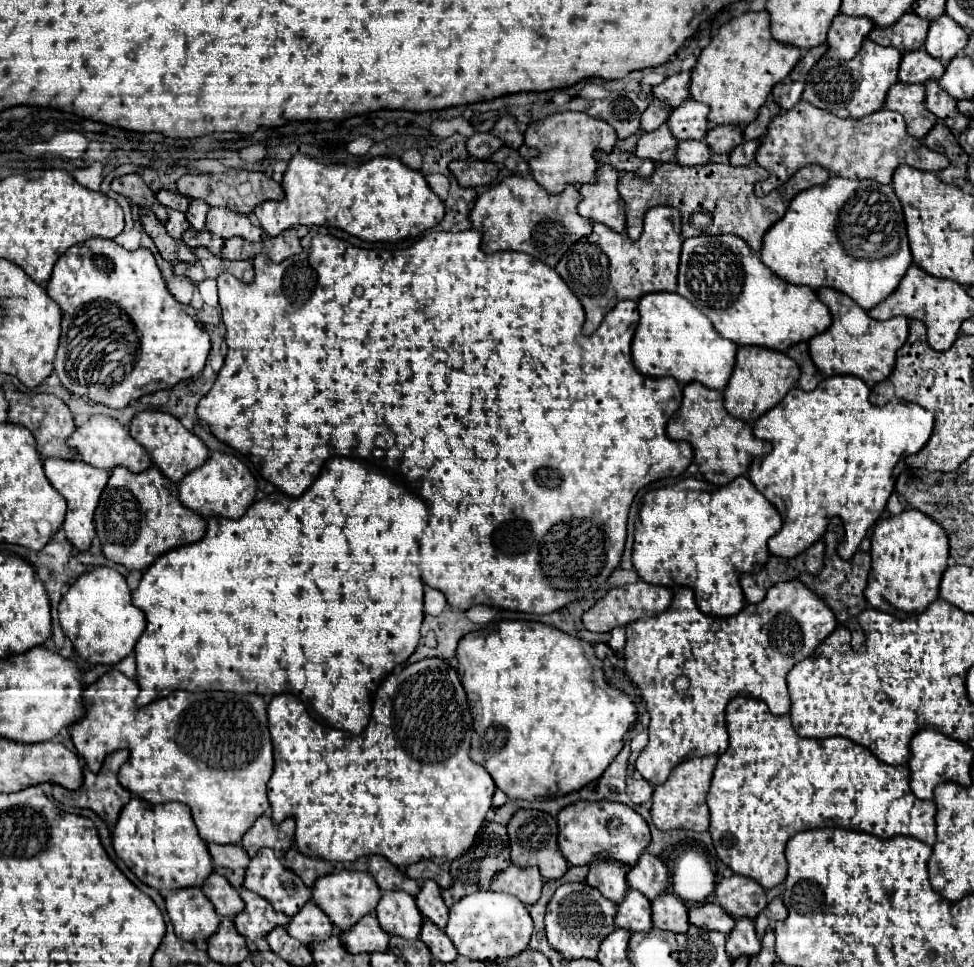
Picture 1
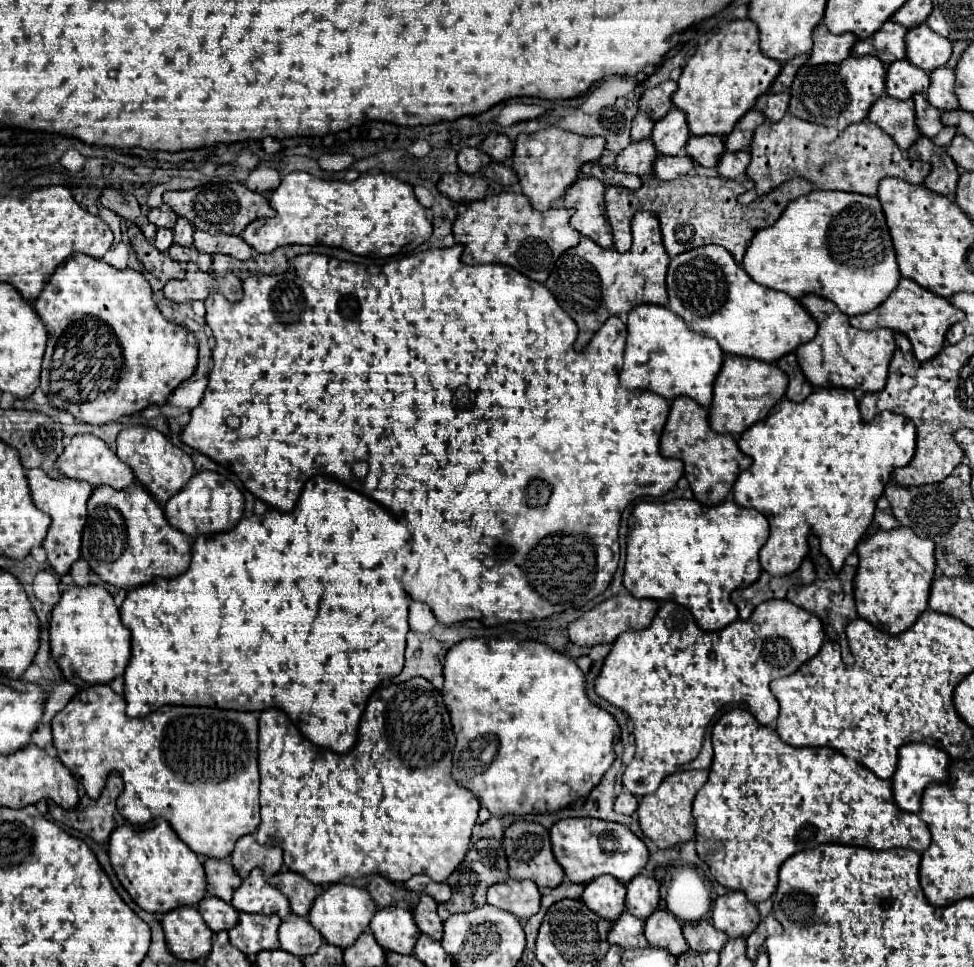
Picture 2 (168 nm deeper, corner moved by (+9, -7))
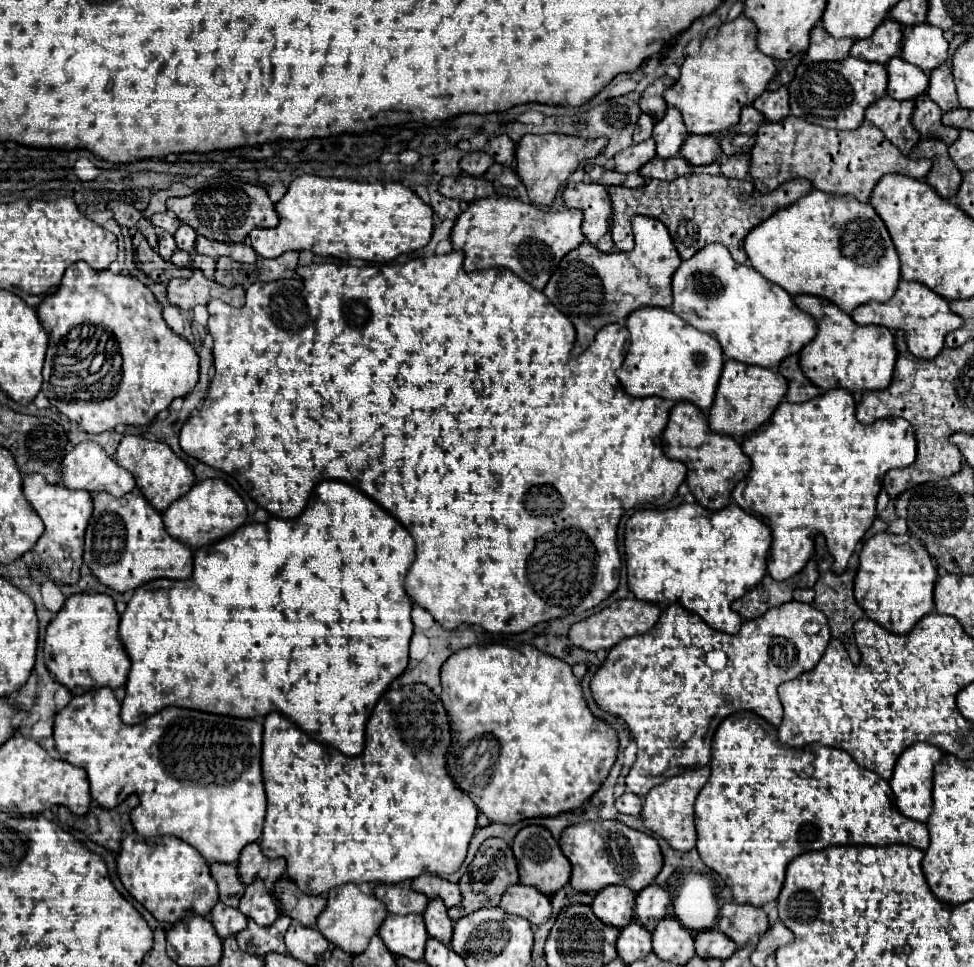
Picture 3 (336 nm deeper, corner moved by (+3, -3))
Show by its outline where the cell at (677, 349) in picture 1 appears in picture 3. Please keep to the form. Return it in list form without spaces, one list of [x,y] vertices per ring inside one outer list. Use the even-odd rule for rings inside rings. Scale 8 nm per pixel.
[[[639,308],[627,318],[627,328],[631,332],[631,348],[619,370],[625,392],[637,398],[661,396],[673,402],[687,400],[707,412],[713,404],[725,360],[719,342],[675,316],[669,308]]]

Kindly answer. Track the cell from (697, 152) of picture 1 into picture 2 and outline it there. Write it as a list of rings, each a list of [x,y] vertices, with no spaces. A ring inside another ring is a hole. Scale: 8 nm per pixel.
[[[657,156],[653,162],[653,174],[659,180],[675,180],[677,176],[687,174],[693,168],[693,160],[689,156]]]

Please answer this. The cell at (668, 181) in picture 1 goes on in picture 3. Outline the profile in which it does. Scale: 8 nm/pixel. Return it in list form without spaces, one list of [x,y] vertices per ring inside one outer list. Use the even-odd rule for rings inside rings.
[[[687,174],[681,178],[675,178],[673,182],[659,182],[649,180],[643,188],[625,188],[625,186],[609,186],[609,196],[613,202],[613,224],[611,234],[617,250],[630,252],[634,248],[634,236],[631,220],[635,214],[645,214],[661,220],[679,252],[681,258],[691,258],[697,250],[701,250],[705,244],[719,242],[729,248],[733,254],[733,260],[739,264],[747,262],[743,240],[745,236],[759,226],[765,218],[769,218],[773,212],[777,212],[779,206],[785,206],[785,202],[775,200],[771,194],[771,208],[767,202],[767,196],[761,200],[755,196],[741,196],[741,182],[727,176],[709,176],[709,174]]]

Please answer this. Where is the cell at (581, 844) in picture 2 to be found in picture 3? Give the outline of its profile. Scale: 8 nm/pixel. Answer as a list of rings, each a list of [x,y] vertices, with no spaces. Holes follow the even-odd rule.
[[[603,820],[595,824],[579,822],[567,826],[559,838],[559,846],[573,866],[569,884],[579,892],[599,892],[611,884],[621,884],[633,892],[639,892],[655,880],[663,866],[663,856],[657,840],[617,820]]]

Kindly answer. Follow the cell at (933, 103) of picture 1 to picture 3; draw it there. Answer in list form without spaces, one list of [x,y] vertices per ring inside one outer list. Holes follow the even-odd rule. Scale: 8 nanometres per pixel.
[[[921,94],[915,98],[915,114],[913,114],[913,126],[923,134],[923,136],[933,136],[935,128],[941,124],[943,112],[939,110],[937,104],[927,94]]]

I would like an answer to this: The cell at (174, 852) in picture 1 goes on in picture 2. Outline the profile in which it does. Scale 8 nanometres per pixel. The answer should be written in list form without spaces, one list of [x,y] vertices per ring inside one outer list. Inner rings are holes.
[[[151,820],[151,826],[145,828],[119,826],[109,840],[109,858],[119,882],[145,912],[165,914],[181,906],[197,906],[205,898],[207,880],[197,854],[179,840],[165,820]]]

